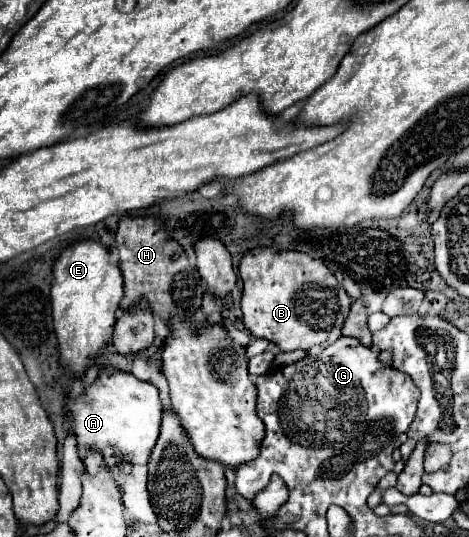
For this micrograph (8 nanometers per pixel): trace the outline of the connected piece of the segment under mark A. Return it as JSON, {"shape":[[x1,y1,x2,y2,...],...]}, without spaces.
{"shape":[[102,369,96,381,84,387,82,395,66,399,66,415,72,419,70,433,78,441,78,455,82,461,88,451,104,453,104,449,110,447,114,455,122,455,122,463,144,465,158,439,162,403,158,399,158,389,152,383,140,381,128,371]]}

